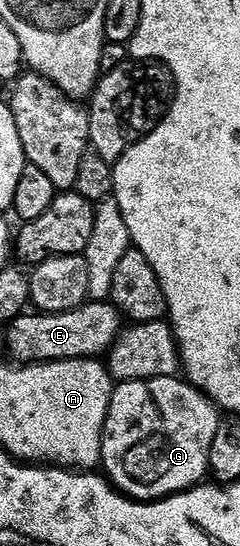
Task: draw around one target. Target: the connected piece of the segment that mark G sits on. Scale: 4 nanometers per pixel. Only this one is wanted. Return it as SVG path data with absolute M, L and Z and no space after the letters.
M156 377L148 381L118 383L112 393L102 434L101 470L121 494L139 501L157 501L179 491L189 491L207 478L210 470L208 453L212 453L212 441L216 441L219 422L219 408L189 381L178 377Z

